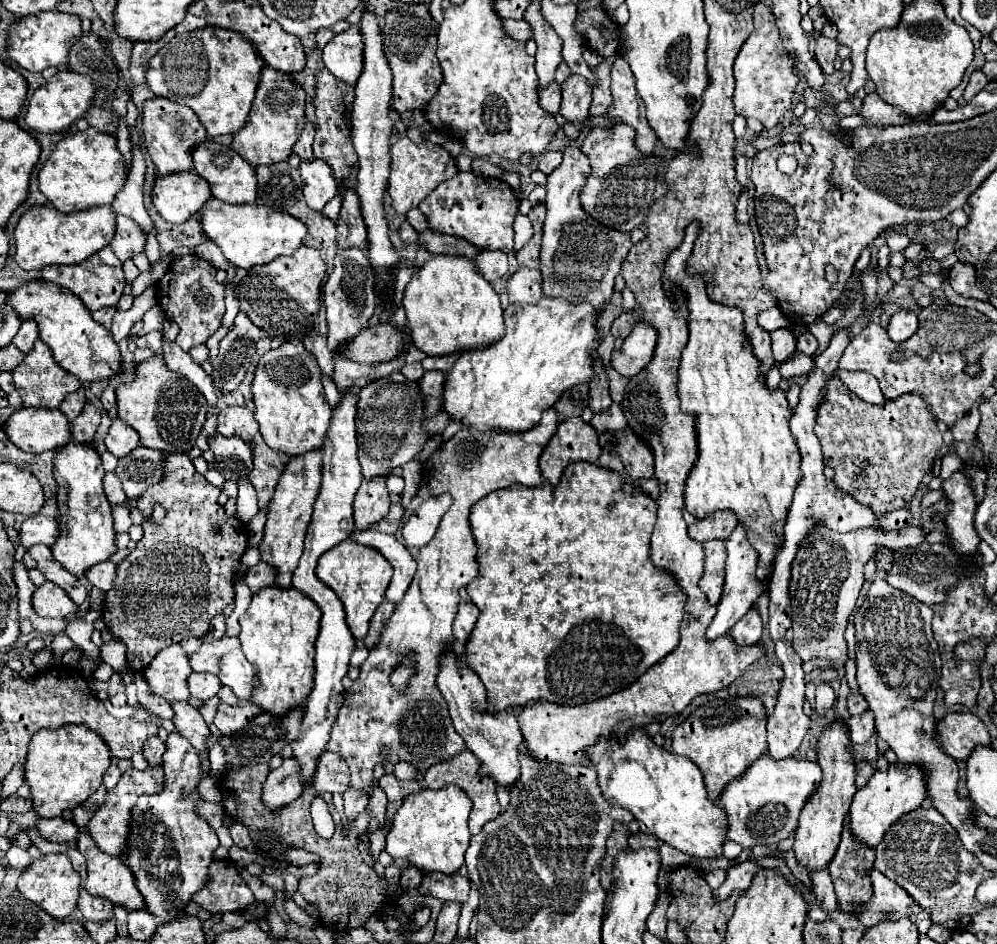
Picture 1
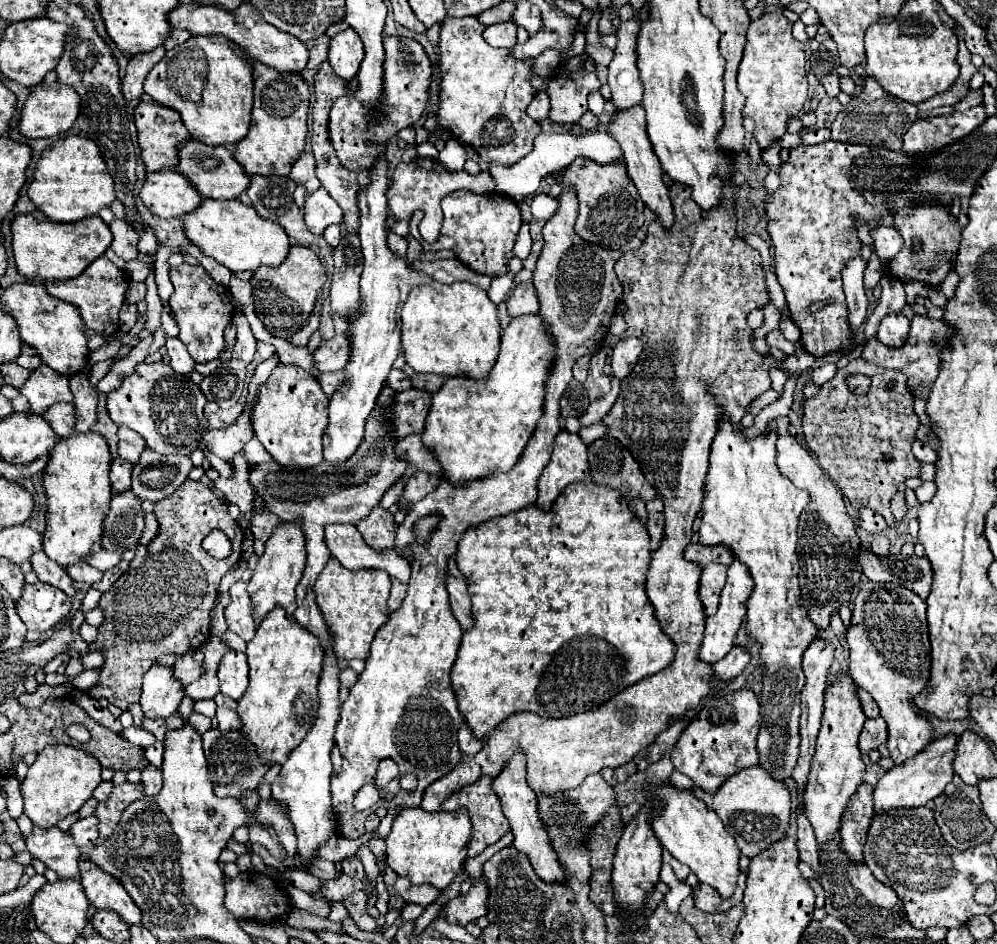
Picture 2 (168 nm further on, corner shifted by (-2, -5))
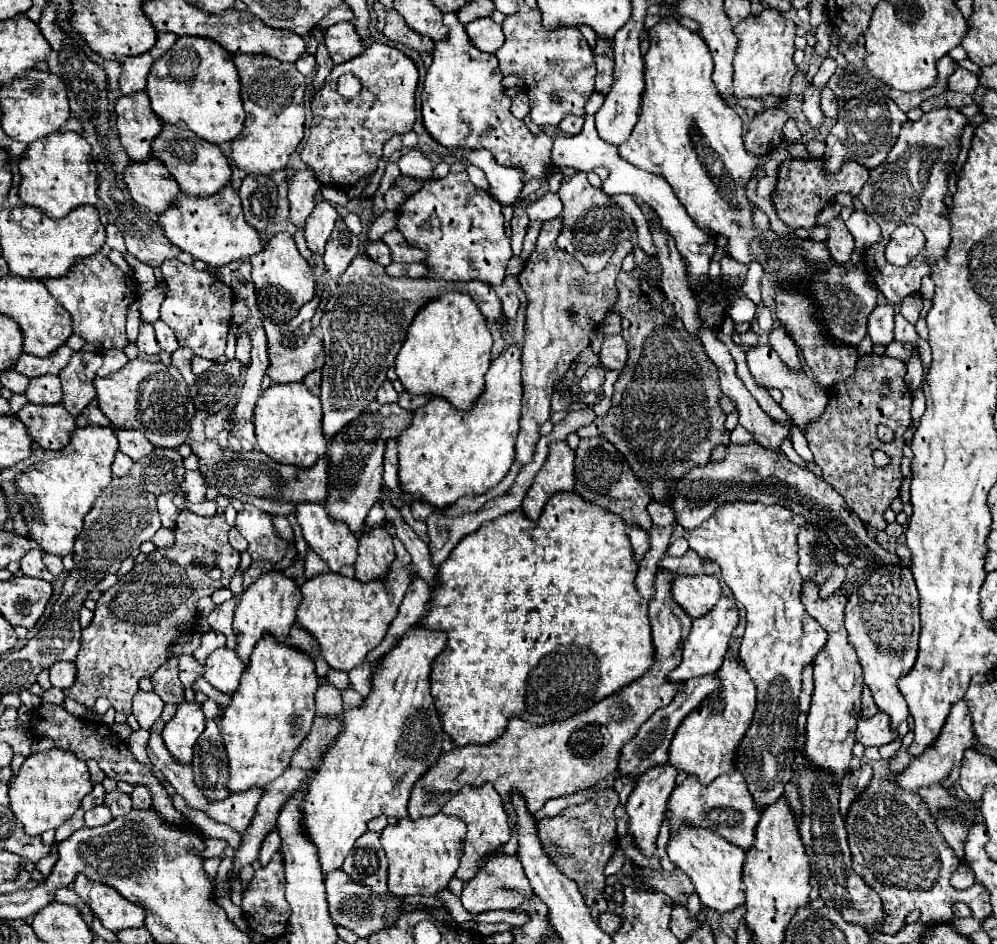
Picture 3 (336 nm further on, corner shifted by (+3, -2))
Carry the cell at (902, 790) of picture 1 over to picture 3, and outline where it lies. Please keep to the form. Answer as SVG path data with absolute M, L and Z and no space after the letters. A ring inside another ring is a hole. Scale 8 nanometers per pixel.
M959 701L959 703L953 705L953 709L951 709L939 737L919 757L911 757L907 769L897 775L895 785L899 785L899 789L909 789L909 791L917 793L921 787L941 783L951 773L951 769L961 763L963 751L973 747L973 743L975 743L975 733L973 733L973 727L971 727L971 715L967 711L965 701Z

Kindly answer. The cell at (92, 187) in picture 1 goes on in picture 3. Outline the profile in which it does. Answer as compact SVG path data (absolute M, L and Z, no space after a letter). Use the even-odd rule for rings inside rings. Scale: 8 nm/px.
M67 131L67 133L51 133L45 139L29 143L27 151L19 161L21 185L19 197L25 205L41 209L47 217L61 219L69 215L75 207L81 205L97 205L97 169L91 159L91 145L83 135Z

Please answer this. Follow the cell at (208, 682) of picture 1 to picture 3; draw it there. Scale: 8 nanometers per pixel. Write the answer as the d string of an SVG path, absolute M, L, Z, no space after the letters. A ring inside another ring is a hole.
M181 655L179 659L179 677L185 689L193 687L193 683L203 675L203 665L199 661L189 661L191 655Z

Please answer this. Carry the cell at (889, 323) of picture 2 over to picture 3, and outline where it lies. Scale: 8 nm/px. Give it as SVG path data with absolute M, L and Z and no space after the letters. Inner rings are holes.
M877 305L869 315L869 337L873 343L889 345L893 341L895 311L891 305Z

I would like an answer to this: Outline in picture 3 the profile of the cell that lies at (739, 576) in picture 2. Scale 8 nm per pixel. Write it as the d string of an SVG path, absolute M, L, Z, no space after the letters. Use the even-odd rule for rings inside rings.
M721 595L721 599L713 605L713 609L707 615L693 619L693 629L691 629L689 637L683 641L683 661L671 673L671 681L687 681L691 677L715 673L719 669L719 665L723 663L723 657L729 649L731 633L737 627L737 623L739 623L739 609L737 609L735 599Z

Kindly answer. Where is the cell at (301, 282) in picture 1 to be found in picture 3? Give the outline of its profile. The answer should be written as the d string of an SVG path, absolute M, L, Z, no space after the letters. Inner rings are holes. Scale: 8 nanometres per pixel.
M281 231L273 239L269 239L265 249L261 253L257 253L255 257L251 257L251 265L253 265L251 279L255 283L257 305L259 305L259 311L267 319L287 323L299 313L299 309L307 301L313 299L313 295L315 295L313 269L307 263L307 259L303 259L303 255L297 251L297 245L295 245L291 233Z

